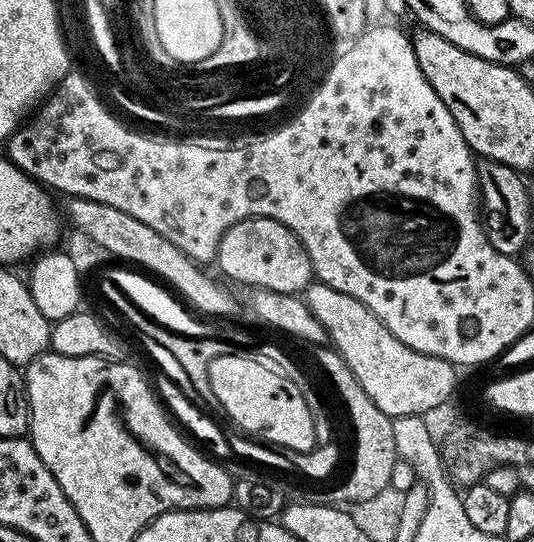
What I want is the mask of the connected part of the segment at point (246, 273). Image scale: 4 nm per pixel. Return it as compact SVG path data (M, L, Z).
M248 217L244 221L234 223L234 227L230 227L226 235L222 235L216 261L230 280L237 281L240 285L248 285L247 287L252 289L269 289L300 295L314 281L306 247L302 247L294 231L269 217Z

